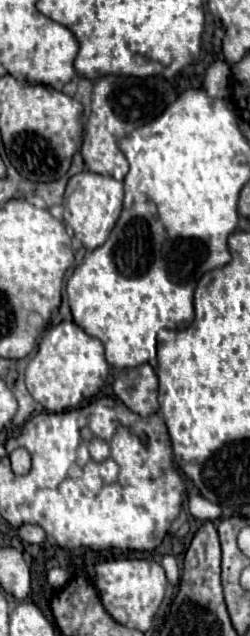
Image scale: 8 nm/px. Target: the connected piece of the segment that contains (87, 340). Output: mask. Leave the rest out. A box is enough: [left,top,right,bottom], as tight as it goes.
[26,322,108,412]

